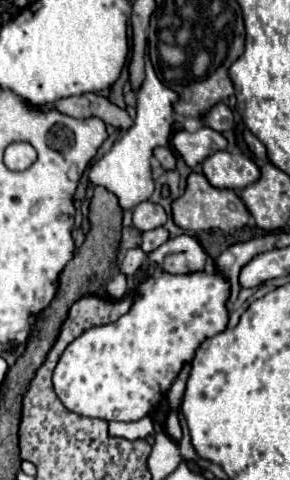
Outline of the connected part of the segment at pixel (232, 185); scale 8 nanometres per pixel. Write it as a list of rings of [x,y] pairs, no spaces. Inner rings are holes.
[[[215,152],[203,162],[203,174],[217,188],[241,190],[259,178],[259,168],[243,154]]]

